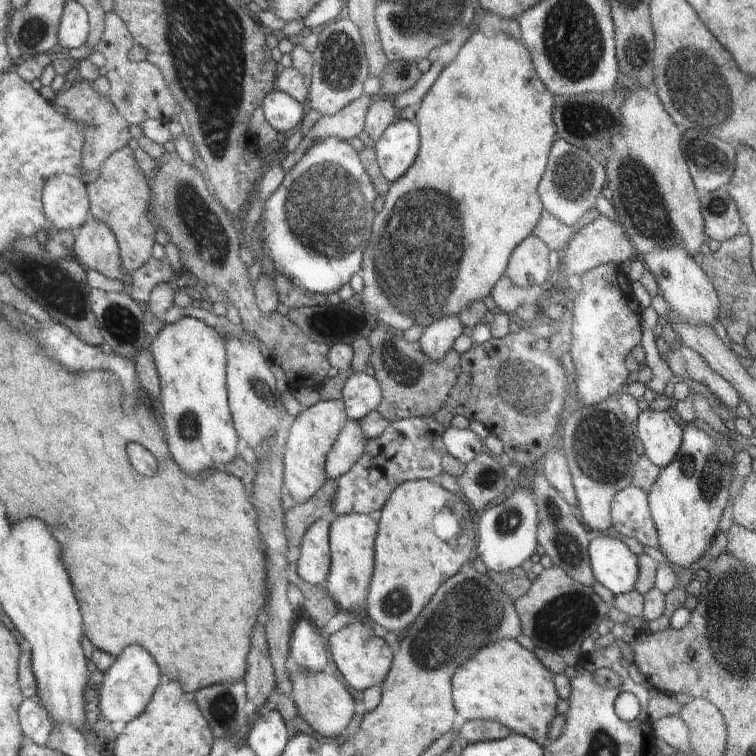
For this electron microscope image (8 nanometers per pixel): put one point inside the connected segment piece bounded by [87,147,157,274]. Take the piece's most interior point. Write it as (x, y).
(120, 197)

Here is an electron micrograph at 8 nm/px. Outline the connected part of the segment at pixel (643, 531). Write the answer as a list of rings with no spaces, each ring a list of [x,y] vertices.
[[[638,486],[622,488],[612,501],[613,527],[626,538],[636,538],[642,546],[657,548],[657,526],[649,508],[649,496]]]

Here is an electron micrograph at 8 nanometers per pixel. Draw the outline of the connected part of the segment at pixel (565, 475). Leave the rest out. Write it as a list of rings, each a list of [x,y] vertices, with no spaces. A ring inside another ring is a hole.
[[[552,448],[552,450],[546,452],[546,458],[542,460],[542,464],[544,464],[542,472],[544,472],[550,486],[577,511],[576,491],[566,460],[566,456],[562,454],[562,451]]]

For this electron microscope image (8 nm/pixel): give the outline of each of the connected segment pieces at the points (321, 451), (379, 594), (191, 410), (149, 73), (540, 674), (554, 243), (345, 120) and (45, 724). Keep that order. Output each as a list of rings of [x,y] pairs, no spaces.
[[[342,399],[320,401],[296,416],[290,426],[283,456],[284,492],[292,496],[296,503],[309,501],[328,480],[326,462],[333,446],[337,443],[342,426],[348,422],[348,408]]]
[[[437,480],[408,481],[394,490],[376,516],[378,532],[374,550],[374,574],[370,578],[366,596],[366,611],[374,624],[395,634],[406,631],[432,601],[438,586],[452,578],[458,570],[470,566],[470,558],[478,554],[478,522],[474,522],[475,511],[465,497],[448,492]]]
[[[186,316],[166,325],[150,347],[158,362],[163,390],[161,405],[165,409],[167,438],[176,462],[182,462],[182,468],[194,476],[214,469],[214,462],[226,466],[236,456],[238,434],[228,410],[224,340],[216,328],[208,328],[204,322]]]
[[[114,11],[106,13],[106,32],[102,42],[94,48],[106,60],[107,79],[111,85],[110,98],[118,111],[131,123],[143,126],[148,120],[162,119],[167,122],[174,120],[182,111],[178,96],[166,83],[160,67],[147,61],[133,61],[131,50],[135,38],[128,29],[128,24]]]
[[[517,640],[492,642],[474,654],[454,677],[454,703],[462,721],[492,720],[513,733],[546,746],[548,726],[556,714],[558,694],[550,670]]]
[[[544,210],[536,228],[533,230],[533,235],[536,238],[541,238],[542,242],[550,247],[550,250],[557,250],[563,256],[568,243],[574,238],[578,230],[590,224],[596,216],[598,216],[598,212],[589,210],[574,226],[566,226],[560,220],[556,220],[548,210]]]
[[[364,93],[361,98],[350,102],[345,108],[342,108],[339,114],[320,117],[308,133],[304,135],[296,150],[286,155],[281,166],[285,170],[290,170],[310,150],[310,146],[314,142],[318,142],[318,140],[338,138],[338,140],[348,142],[349,139],[358,136],[364,131],[366,110],[368,110],[370,102],[373,102],[373,97],[369,97]]]
[[[34,696],[34,698],[26,698],[19,712],[23,732],[28,741],[48,746],[50,734],[54,731],[54,720],[48,706],[43,701],[40,702],[38,696]]]

